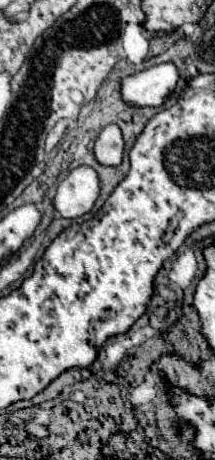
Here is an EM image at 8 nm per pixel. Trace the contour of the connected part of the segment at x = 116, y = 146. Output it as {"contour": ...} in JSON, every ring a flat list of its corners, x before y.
{"contour":[[116,124,106,126,94,140,94,158,102,166,120,166,124,154,124,140]]}

